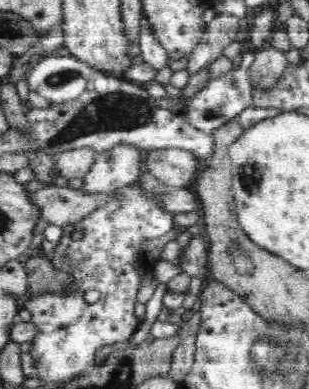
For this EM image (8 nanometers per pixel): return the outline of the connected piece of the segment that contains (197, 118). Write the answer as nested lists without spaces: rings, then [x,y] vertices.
[[[245,52],[238,69],[232,69],[230,72],[223,74],[223,76],[210,80],[202,90],[192,99],[188,100],[186,104],[187,111],[184,117],[189,124],[202,132],[211,133],[220,125],[228,121],[234,121],[242,110],[246,110],[246,108],[250,107],[254,85],[252,84],[248,70],[254,60],[254,53]]]

